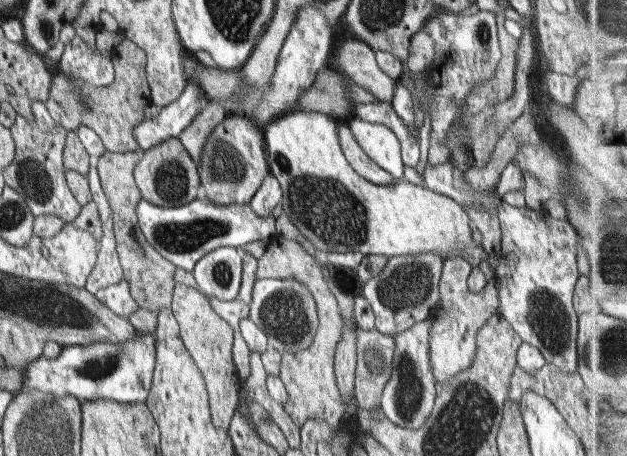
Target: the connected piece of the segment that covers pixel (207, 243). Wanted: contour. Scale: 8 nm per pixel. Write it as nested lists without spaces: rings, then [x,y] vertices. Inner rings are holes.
[[[195,198],[181,207],[166,208],[141,200],[136,214],[141,231],[149,245],[167,261],[192,272],[197,261],[219,247],[238,249],[250,241],[269,241],[277,235],[274,216],[259,217],[249,204],[224,206],[208,199]]]

